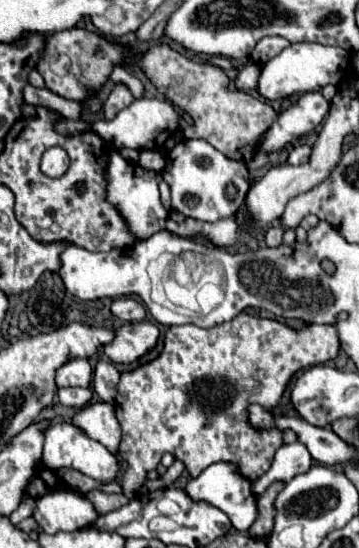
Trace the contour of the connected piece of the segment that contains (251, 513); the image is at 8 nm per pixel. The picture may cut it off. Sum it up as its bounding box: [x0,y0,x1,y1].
[185,463,257,531]

